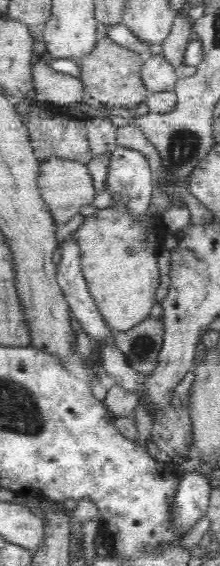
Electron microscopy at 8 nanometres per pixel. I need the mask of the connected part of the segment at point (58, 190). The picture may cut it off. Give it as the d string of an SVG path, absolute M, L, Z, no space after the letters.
M51 156L51 158L43 160L41 174L38 178L38 187L43 202L50 209L57 226L67 224L75 214L81 212L83 206L93 205L96 195L93 179L87 165L66 157Z

